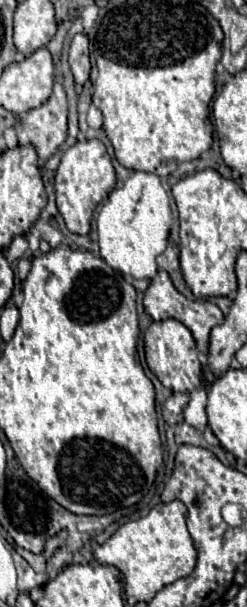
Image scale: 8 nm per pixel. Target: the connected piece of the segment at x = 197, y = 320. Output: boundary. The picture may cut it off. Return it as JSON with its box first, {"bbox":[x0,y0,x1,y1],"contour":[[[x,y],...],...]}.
{"bbox":[144,270,224,354],"contour":[[[162,270],[156,274],[156,278],[152,280],[150,288],[148,288],[146,294],[144,294],[144,310],[146,310],[154,320],[168,320],[168,318],[174,318],[174,320],[182,322],[182,324],[192,332],[192,336],[194,336],[194,340],[196,340],[196,346],[198,346],[198,350],[200,350],[202,354],[208,354],[208,342],[210,342],[210,332],[212,332],[212,328],[214,328],[214,326],[220,326],[220,324],[224,322],[224,314],[222,314],[222,310],[220,310],[216,304],[212,304],[212,302],[208,302],[208,300],[188,300],[188,298],[184,298],[184,296],[172,286],[168,274],[162,272]]]}

